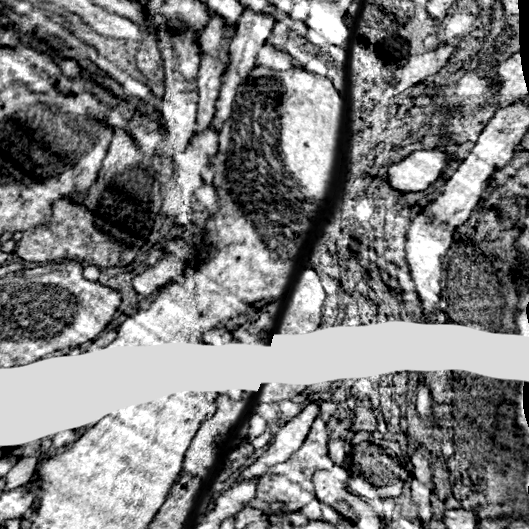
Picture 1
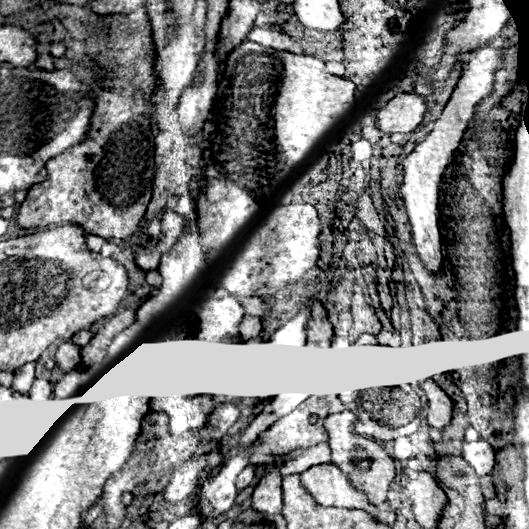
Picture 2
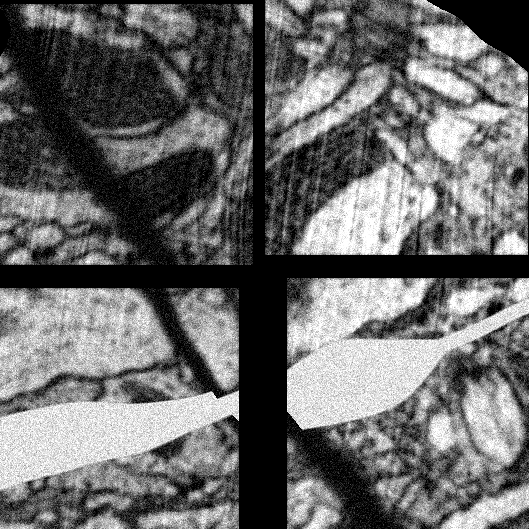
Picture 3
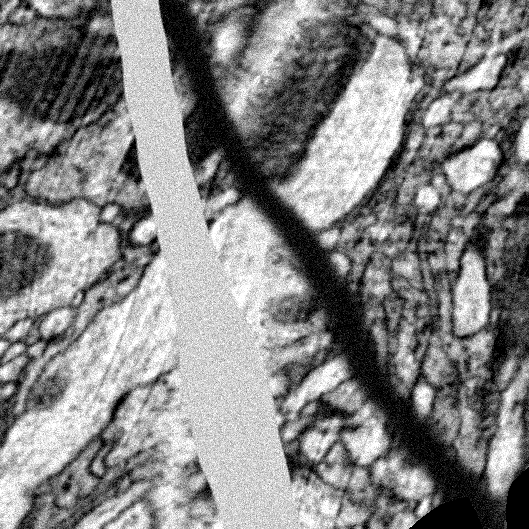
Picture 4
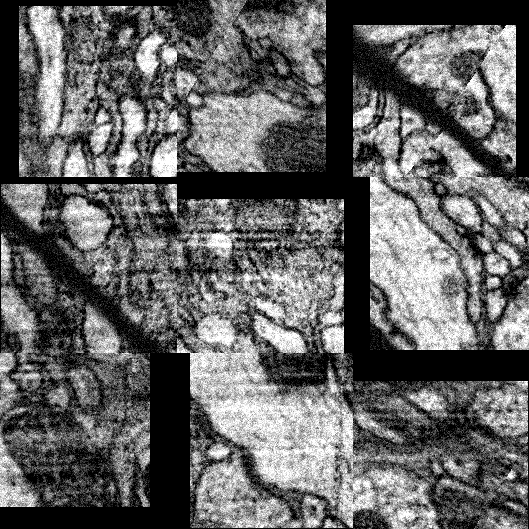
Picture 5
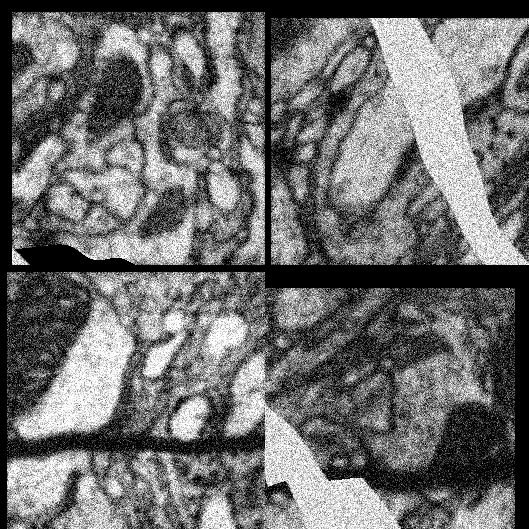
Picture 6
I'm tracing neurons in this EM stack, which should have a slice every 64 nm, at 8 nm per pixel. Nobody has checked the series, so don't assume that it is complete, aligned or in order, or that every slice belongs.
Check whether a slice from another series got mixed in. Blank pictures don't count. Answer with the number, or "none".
none

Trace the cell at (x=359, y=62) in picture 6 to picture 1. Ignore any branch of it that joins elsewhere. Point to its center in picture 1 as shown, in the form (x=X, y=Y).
(x=67, y=437)

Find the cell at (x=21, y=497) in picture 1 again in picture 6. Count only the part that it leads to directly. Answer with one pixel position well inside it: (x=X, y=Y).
(x=315, y=131)

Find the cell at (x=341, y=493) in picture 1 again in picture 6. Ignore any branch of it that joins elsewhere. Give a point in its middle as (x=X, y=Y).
(x=157, y=242)

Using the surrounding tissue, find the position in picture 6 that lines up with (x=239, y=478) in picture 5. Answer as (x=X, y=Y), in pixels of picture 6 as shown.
(x=87, y=505)

